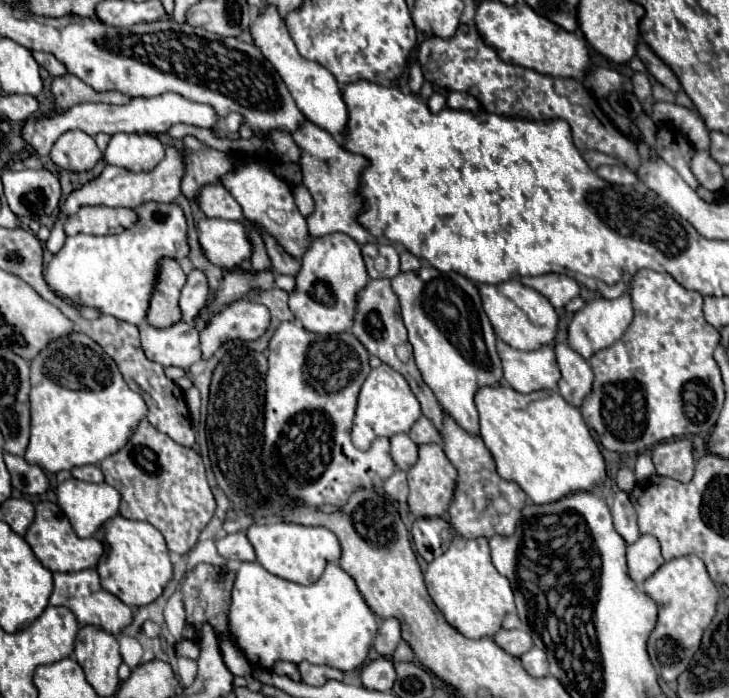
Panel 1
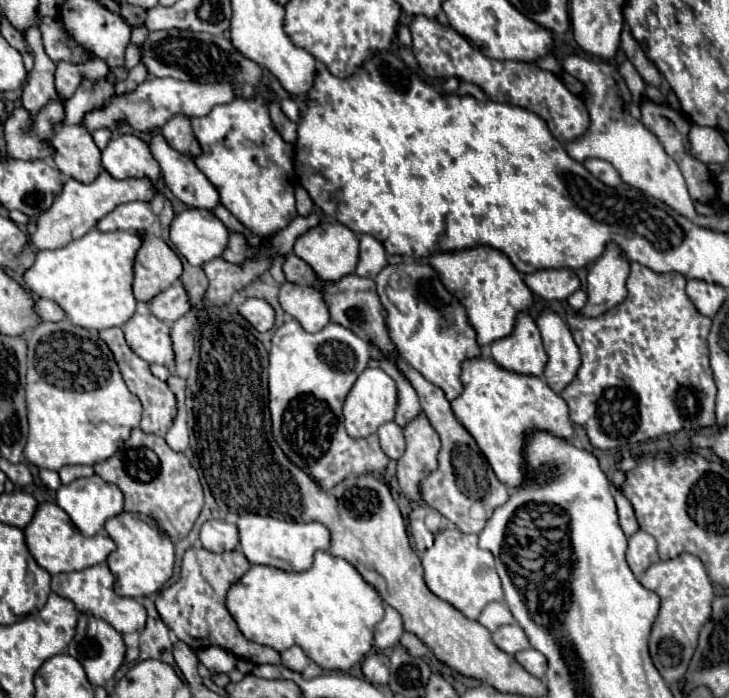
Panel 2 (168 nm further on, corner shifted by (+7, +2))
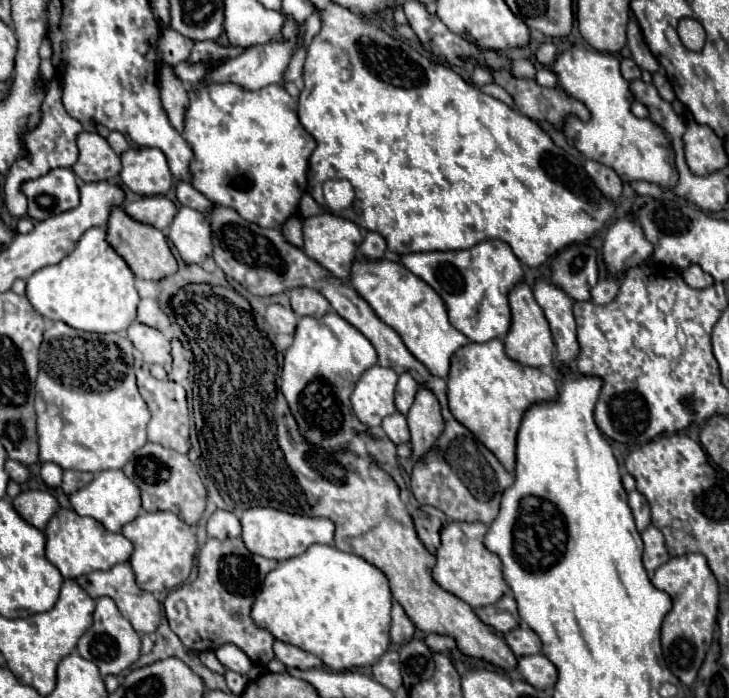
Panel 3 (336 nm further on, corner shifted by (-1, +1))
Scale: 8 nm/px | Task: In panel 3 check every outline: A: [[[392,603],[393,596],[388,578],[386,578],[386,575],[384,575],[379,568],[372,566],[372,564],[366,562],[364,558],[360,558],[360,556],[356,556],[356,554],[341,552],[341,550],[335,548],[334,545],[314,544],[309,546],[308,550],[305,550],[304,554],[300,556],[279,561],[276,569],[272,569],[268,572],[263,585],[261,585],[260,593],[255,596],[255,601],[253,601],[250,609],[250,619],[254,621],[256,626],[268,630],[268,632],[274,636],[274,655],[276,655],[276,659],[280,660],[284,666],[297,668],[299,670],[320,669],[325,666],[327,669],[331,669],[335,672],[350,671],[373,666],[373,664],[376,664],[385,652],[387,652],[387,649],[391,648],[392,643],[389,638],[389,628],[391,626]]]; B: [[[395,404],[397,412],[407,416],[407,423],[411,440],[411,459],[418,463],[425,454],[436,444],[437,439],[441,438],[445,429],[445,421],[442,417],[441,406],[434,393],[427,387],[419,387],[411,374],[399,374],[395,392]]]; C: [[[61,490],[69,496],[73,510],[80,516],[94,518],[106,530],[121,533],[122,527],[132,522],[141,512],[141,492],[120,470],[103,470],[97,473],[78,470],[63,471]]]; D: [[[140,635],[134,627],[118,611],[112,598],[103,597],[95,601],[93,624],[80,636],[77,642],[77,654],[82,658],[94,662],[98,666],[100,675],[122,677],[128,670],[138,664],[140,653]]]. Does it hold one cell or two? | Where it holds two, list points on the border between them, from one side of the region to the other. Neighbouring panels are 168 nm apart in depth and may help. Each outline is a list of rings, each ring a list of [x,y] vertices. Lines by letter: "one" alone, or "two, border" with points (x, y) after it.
A: two, border (275, 640), (280, 639), (313, 653), (324, 665)
B: two, border (419, 387), (413, 401), (407, 415)
C: two, border (95, 473), (85, 485), (68, 495)
D: one

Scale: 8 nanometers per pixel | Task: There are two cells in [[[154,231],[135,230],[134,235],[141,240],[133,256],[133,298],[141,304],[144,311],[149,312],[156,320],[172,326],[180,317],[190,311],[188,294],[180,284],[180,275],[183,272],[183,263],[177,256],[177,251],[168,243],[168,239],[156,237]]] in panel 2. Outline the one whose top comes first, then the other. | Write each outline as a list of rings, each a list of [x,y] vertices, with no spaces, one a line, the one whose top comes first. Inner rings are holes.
[[[135,230],[141,240],[133,256],[133,298],[139,304],[152,299],[160,291],[179,280],[183,263],[168,239],[156,237],[154,231]]]
[[[180,280],[175,281],[164,291],[157,293],[149,301],[143,302],[141,307],[156,317],[156,320],[164,321],[164,324],[169,326],[172,326],[191,309],[188,294],[180,284]]]

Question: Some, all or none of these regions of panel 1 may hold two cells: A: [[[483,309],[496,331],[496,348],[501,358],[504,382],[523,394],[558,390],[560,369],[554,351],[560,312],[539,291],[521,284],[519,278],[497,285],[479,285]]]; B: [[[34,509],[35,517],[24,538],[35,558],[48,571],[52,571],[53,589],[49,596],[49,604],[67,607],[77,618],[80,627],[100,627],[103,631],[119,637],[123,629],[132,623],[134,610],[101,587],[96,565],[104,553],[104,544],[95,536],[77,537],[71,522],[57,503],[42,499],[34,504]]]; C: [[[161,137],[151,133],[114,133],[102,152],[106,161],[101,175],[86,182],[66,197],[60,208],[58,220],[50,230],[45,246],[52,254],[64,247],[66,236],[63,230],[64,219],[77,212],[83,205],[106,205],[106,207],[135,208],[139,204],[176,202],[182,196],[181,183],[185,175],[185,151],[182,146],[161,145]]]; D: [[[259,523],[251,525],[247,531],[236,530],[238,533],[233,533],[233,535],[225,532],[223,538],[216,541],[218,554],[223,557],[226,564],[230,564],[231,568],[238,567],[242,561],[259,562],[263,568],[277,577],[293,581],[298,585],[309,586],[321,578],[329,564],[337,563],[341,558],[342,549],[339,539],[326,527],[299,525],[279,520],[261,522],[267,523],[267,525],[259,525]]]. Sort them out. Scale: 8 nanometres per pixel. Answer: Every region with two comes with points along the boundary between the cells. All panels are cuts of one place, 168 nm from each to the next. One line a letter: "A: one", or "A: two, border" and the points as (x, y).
A: two, border (498, 338), (502, 338), (514, 348), (521, 350), (534, 350), (547, 344), (553, 346)
B: two, border (95, 568), (73, 571), (52, 572)
C: two, border (166, 145), (163, 158), (151, 170), (134, 172), (116, 164), (106, 164)
D: two, border (245, 531), (246, 537), (253, 547), (256, 561)

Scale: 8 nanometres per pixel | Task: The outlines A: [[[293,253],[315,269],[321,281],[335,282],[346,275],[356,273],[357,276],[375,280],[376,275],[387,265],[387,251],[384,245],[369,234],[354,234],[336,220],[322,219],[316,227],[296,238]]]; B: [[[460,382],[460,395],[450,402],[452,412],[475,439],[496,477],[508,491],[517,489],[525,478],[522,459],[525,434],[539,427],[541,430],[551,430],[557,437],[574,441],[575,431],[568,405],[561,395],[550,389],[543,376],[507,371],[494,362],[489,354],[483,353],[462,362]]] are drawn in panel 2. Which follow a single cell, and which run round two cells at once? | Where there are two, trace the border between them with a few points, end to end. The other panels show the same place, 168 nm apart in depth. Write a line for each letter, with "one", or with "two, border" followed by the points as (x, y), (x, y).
A: two, border (358, 235), (358, 253), (355, 271)
B: one

